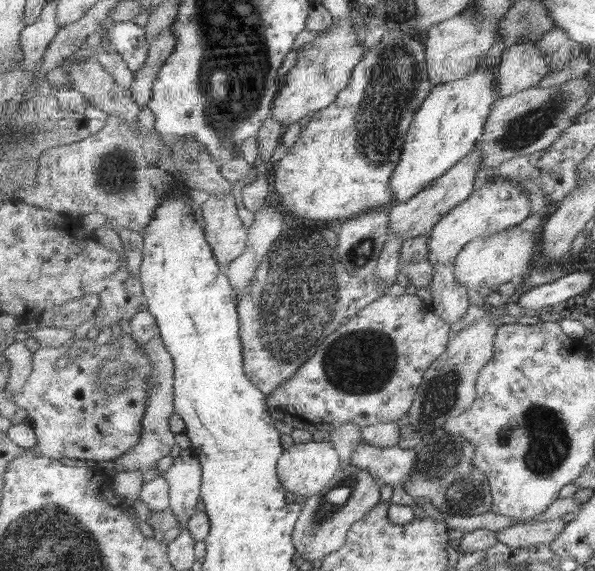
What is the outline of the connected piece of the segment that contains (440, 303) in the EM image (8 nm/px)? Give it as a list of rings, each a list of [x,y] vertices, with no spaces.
[[[437,263],[435,266],[431,264],[432,268],[432,284],[428,291],[432,297],[433,308],[457,329],[471,302],[468,289],[458,282],[455,263]]]

